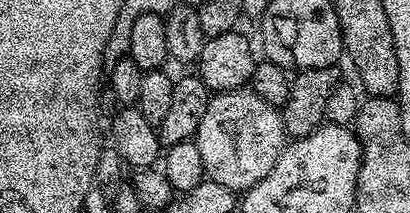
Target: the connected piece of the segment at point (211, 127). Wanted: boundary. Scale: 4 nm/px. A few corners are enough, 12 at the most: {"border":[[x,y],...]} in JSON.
{"border":[[252,90],[210,98],[195,142],[206,176],[244,193],[287,145]]}

